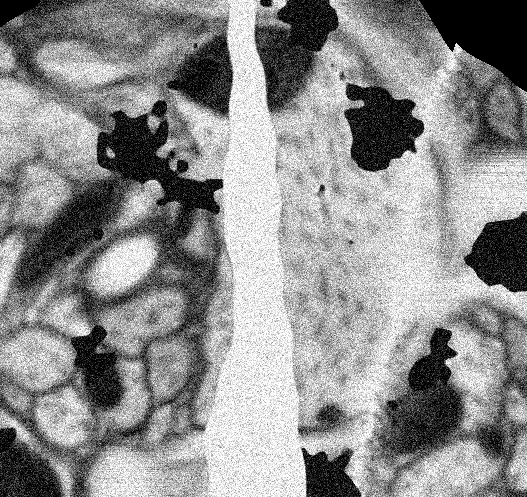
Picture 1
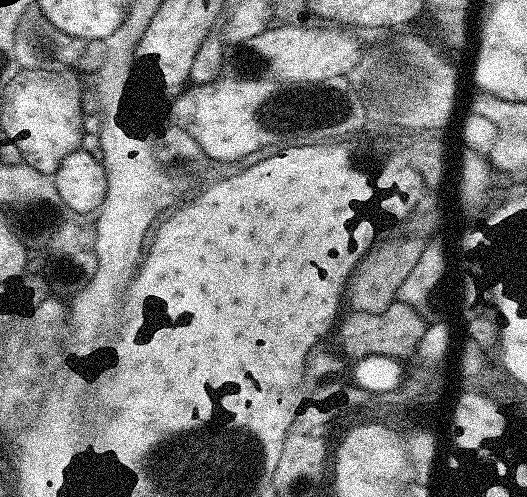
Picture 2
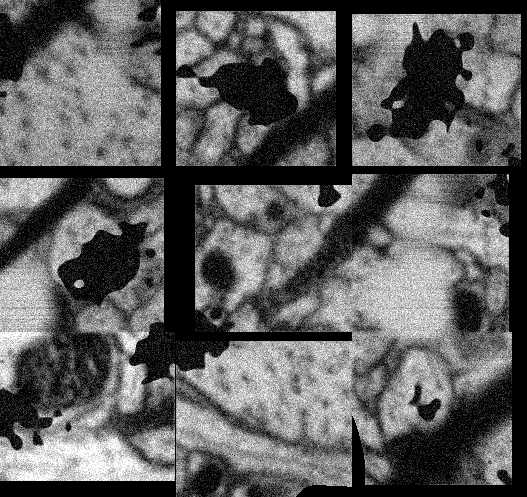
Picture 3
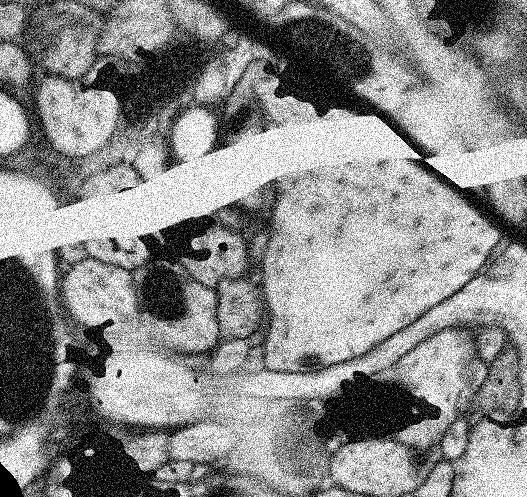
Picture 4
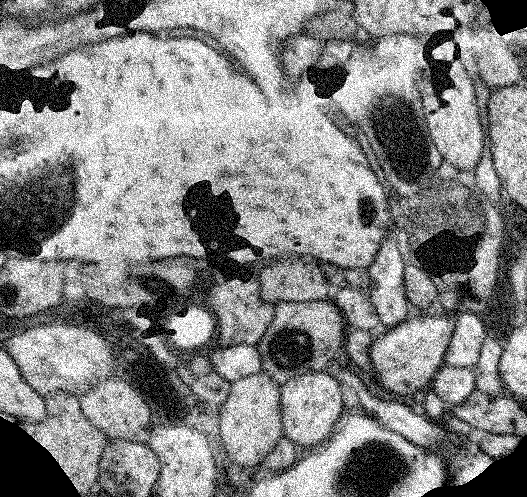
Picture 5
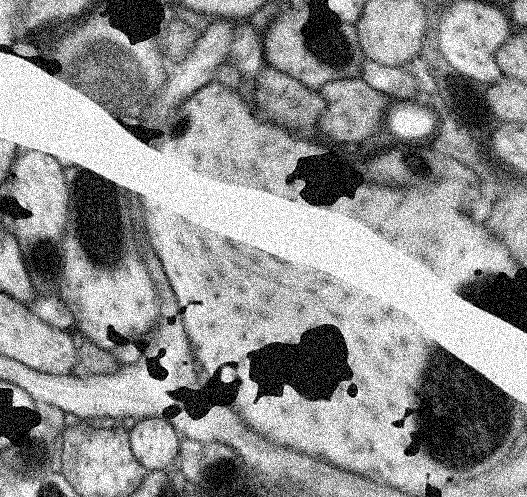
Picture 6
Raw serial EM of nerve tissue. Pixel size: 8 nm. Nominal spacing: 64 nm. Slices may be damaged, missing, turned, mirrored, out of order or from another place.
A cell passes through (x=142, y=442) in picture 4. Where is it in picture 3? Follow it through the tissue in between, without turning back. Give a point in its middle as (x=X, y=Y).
(x=216, y=21)

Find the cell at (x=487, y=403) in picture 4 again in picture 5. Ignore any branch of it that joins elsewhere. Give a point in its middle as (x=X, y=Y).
(x=338, y=22)

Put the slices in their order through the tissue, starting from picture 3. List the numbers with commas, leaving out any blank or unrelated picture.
3, 2, 5, 6, 1, 4

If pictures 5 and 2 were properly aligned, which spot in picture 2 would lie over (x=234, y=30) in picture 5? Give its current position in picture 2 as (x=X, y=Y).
(x=157, y=190)

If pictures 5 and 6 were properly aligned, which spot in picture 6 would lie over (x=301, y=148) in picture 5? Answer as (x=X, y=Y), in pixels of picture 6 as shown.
(x=199, y=264)

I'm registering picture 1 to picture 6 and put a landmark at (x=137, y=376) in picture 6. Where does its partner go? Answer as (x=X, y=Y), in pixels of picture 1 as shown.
(x=493, y=292)

